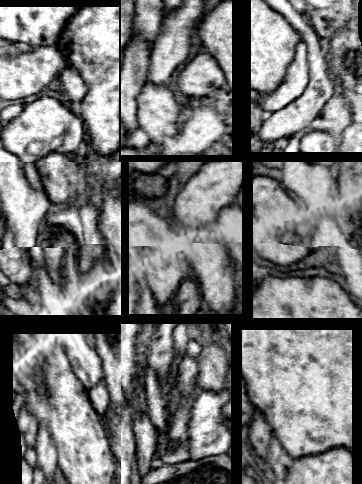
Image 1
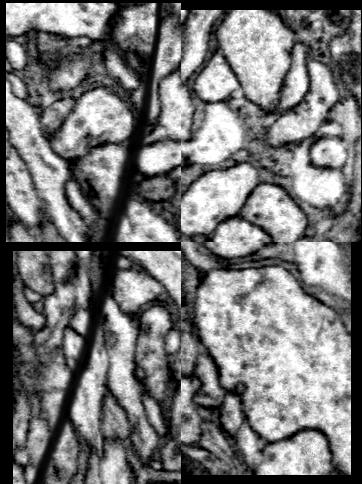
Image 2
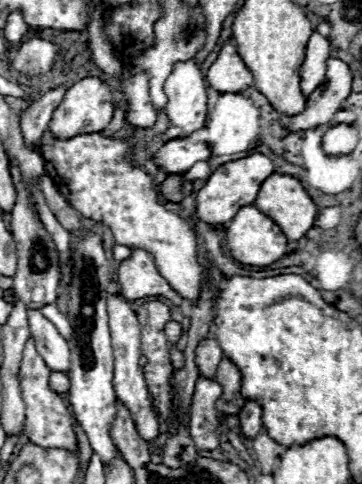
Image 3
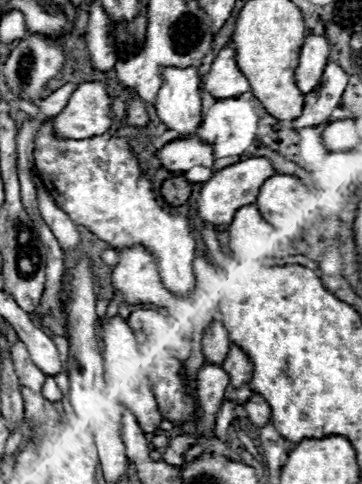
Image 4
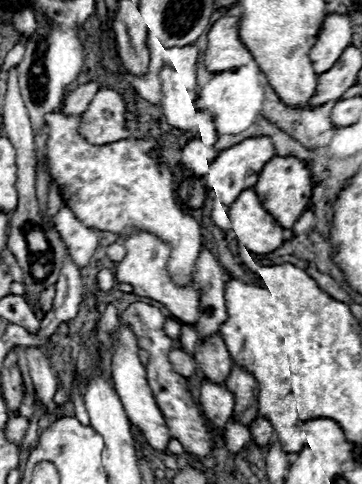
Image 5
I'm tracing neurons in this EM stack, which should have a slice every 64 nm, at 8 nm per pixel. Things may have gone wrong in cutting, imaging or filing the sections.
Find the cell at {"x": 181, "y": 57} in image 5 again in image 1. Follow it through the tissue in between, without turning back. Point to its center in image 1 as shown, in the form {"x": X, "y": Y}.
{"x": 158, "y": 108}

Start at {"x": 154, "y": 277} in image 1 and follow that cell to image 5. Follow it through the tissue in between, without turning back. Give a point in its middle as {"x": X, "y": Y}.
{"x": 145, "y": 265}

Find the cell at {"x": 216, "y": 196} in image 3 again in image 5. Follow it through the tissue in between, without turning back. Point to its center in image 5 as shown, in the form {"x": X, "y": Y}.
{"x": 231, "y": 172}

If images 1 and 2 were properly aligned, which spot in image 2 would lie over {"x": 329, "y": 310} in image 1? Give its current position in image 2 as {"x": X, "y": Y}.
{"x": 280, "y": 301}

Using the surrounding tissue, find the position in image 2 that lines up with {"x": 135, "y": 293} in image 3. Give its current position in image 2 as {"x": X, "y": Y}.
{"x": 132, "y": 298}

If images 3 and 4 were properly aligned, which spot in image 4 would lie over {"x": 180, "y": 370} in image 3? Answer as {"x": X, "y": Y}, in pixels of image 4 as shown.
{"x": 185, "y": 365}

